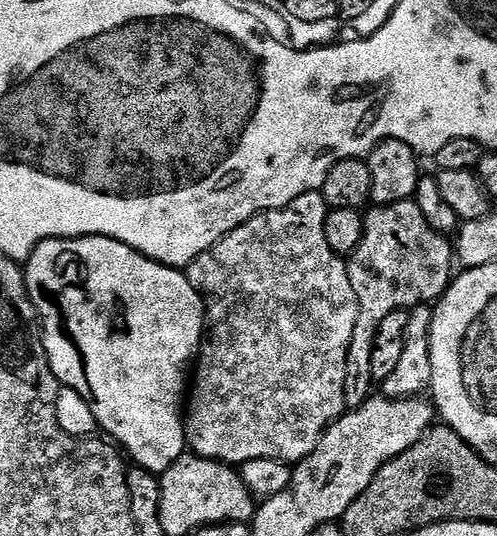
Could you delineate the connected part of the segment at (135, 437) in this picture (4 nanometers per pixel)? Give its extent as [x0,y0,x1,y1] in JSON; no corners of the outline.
[23,236,206,474]

